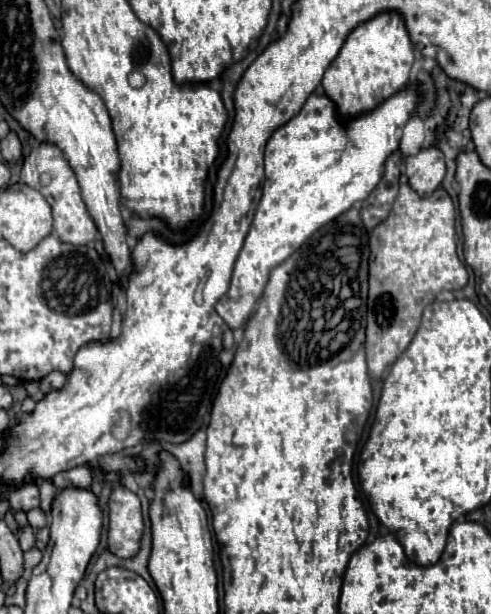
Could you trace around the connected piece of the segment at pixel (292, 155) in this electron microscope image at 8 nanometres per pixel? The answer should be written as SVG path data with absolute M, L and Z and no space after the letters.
M405 89L393 97L389 97L385 103L375 107L373 111L359 115L357 119L349 119L347 123L339 123L335 105L329 97L313 93L303 109L289 119L285 125L273 131L265 145L265 183L263 183L263 195L257 205L251 231L245 237L243 249L235 261L231 287L229 291L219 299L215 305L219 317L227 323L231 329L243 327L247 321L253 305L263 295L265 283L269 279L269 271L277 265L281 265L293 251L297 251L305 239L309 239L319 227L333 221L347 209L351 209L355 203L367 199L367 195L377 187L383 163L385 159L399 147L401 131L409 119L409 115L415 111L419 101L419 95L415 89Z

